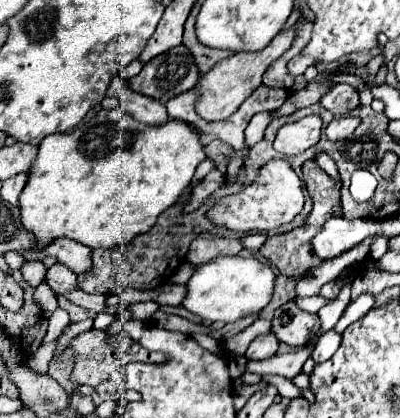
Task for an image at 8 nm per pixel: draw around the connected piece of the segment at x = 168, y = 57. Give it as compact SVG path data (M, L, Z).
M179 45L179 47L173 47L173 49L157 55L147 65L143 65L141 73L135 75L133 79L129 79L129 89L135 93L153 97L161 103L167 103L171 97L177 97L177 95L193 89L195 81L199 81L199 69L193 63L193 55L189 53L189 49L185 45Z

